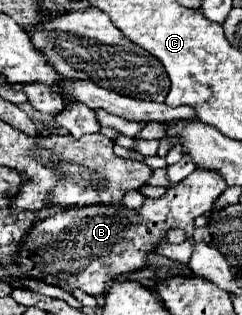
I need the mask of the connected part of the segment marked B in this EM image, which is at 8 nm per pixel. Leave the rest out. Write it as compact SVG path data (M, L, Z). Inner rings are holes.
M198 168L186 180L170 186L162 198L146 198L138 210L126 206L84 206L54 214L38 222L22 244L22 272L66 290L80 288L98 296L104 292L108 280L142 268L146 264L146 254L166 236L168 228L182 228L186 238L190 238L194 218L210 212L214 200L226 190L226 186L226 180L222 180L218 172Z

